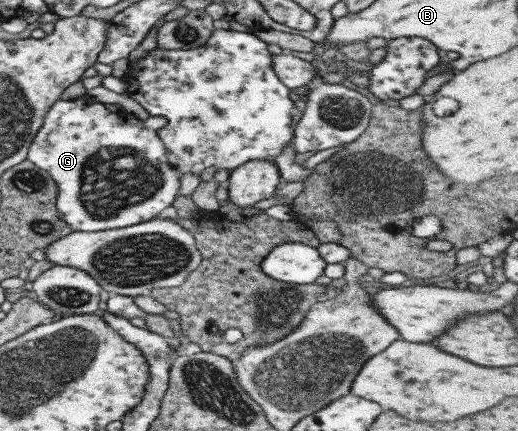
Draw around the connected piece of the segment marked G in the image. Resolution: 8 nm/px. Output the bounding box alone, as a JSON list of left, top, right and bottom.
[27,95,181,231]

